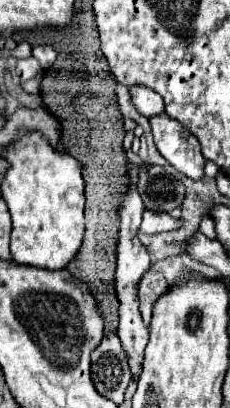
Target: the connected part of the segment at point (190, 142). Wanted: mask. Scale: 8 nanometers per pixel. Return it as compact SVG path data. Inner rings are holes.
M165 114L151 116L149 124L151 124L155 144L163 154L163 158L185 176L193 180L201 180L205 158L201 154L199 140L181 124L177 124L177 120Z

